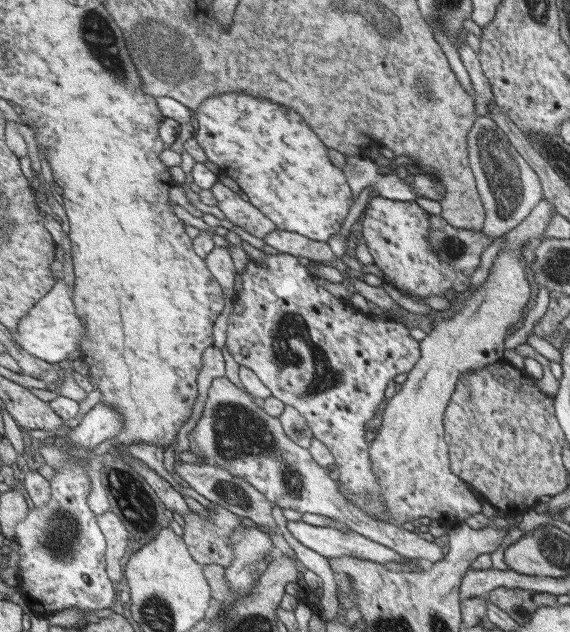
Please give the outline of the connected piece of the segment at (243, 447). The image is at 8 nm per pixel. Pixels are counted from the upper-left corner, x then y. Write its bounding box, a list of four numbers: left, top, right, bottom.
[190,376,441,563]

